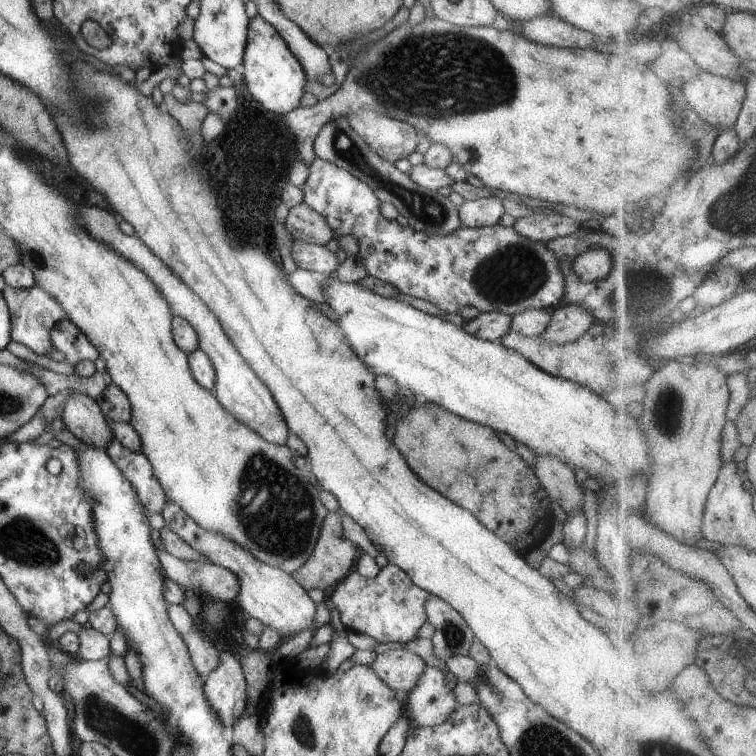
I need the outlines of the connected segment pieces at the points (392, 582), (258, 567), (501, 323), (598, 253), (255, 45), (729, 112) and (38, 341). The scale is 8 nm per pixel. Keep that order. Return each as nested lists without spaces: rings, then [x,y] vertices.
[[[387,563],[381,567],[378,576],[366,578],[356,571],[339,580],[328,597],[340,612],[340,620],[346,632],[363,632],[379,643],[410,642],[419,638],[418,630],[427,621],[425,604],[428,591],[418,588],[401,568]]]
[[[167,500],[161,510],[165,525],[176,532],[188,546],[198,550],[215,565],[227,568],[239,578],[241,587],[235,601],[241,614],[259,620],[264,627],[276,629],[283,639],[310,629],[315,624],[316,606],[308,597],[308,591],[298,584],[294,577],[276,567],[254,558],[245,548],[230,540],[220,532],[210,532],[198,526],[175,502]]]
[[[501,312],[481,313],[473,319],[466,320],[464,328],[472,336],[485,341],[500,341],[510,331],[511,317]]]
[[[592,249],[577,256],[573,262],[573,271],[580,280],[591,283],[604,280],[611,271],[613,260],[611,254],[604,249]]]
[[[259,14],[250,19],[247,32],[248,42],[243,54],[243,82],[247,91],[261,104],[261,109],[276,114],[287,115],[300,107],[307,78],[304,69],[294,53],[288,48],[278,31]]]
[[[700,70],[694,79],[684,82],[682,92],[684,92],[688,103],[722,134],[727,130],[734,129],[738,124],[745,102],[748,100],[749,88],[743,80],[731,79]]]
[[[34,285],[27,289],[6,287],[2,292],[11,314],[11,340],[24,344],[38,356],[46,356],[54,349],[51,341],[51,329],[59,322],[68,319],[60,303],[41,286]]]

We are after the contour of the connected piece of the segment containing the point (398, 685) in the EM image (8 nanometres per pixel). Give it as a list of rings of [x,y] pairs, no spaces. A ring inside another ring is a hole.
[[[392,648],[377,654],[368,666],[392,690],[404,690],[404,692],[411,691],[416,686],[427,667],[419,655],[405,648]]]

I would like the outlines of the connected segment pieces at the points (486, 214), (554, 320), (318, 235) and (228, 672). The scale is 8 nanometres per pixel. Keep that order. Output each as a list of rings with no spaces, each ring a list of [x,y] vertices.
[[[482,197],[474,201],[464,201],[458,208],[461,226],[480,228],[498,224],[504,214],[504,206],[498,197]]]
[[[562,298],[552,312],[548,328],[538,337],[546,342],[563,345],[577,341],[596,322],[581,306],[570,304]]]
[[[304,202],[289,210],[284,224],[294,242],[326,245],[336,237],[326,219]]]
[[[219,652],[220,662],[203,683],[206,700],[229,731],[246,715],[247,682],[239,660],[230,652]]]

